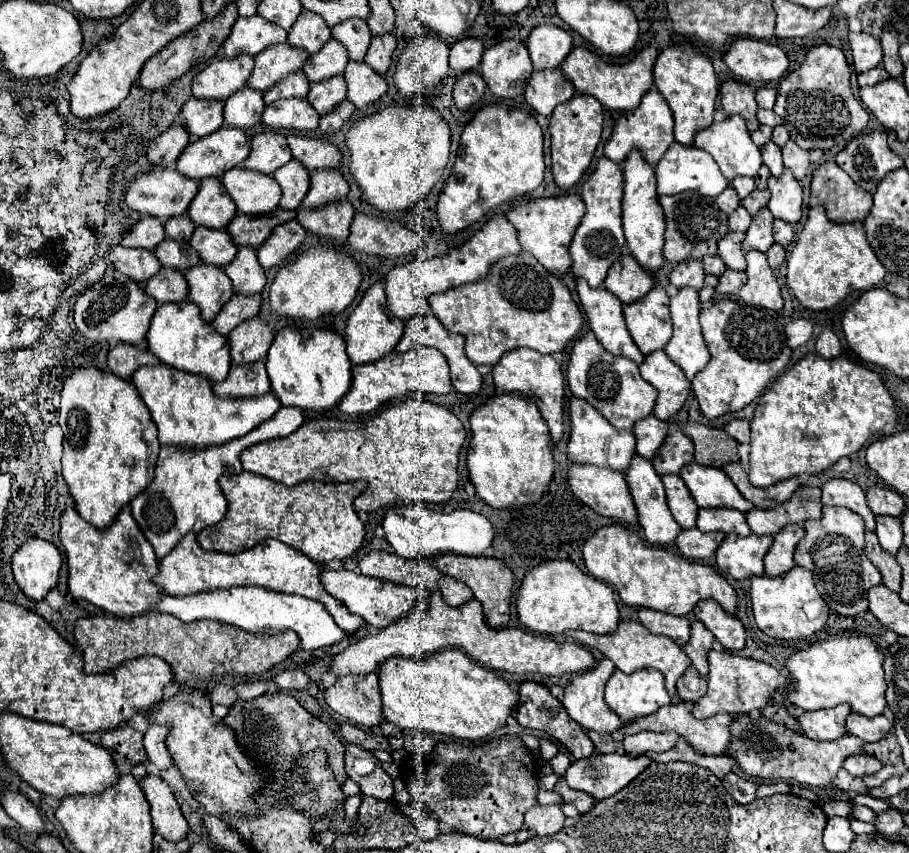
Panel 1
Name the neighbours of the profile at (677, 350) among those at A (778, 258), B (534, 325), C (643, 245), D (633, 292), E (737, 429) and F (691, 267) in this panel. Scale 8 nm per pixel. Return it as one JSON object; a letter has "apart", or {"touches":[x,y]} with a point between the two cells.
{"A":"apart","B":"apart","C":"apart","D":"apart","E":"apart","F":{"touches":[690,287]}}

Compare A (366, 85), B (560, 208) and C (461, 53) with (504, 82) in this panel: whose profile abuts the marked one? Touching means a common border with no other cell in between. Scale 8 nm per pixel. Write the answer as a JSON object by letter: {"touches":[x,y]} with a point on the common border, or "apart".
{"A":"apart","B":"apart","C":{"touches":[481,59]}}

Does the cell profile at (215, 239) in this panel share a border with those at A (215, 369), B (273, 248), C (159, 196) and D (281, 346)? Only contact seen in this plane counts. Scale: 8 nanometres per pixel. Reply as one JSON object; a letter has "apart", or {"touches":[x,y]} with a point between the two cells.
{"A":"apart","B":"apart","C":"apart","D":"apart"}

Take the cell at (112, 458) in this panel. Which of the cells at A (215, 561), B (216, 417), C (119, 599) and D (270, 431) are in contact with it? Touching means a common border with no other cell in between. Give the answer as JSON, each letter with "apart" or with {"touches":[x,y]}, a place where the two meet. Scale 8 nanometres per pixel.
{"A":"apart","B":{"touches":[147,410]},"C":{"touches":[92,523]},"D":{"touches":[152,477]}}

